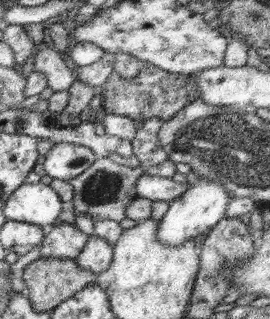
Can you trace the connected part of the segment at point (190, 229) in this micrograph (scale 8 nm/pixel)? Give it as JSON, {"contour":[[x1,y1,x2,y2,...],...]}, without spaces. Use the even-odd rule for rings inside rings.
{"contour":[[199,178,198,182,189,183,189,190,183,193,181,198,170,203,165,215,158,221,157,237,161,243,165,243,169,247,183,245,219,224,225,218,230,201,231,196,229,196,229,191,225,190,225,186,221,186,209,178]]}

